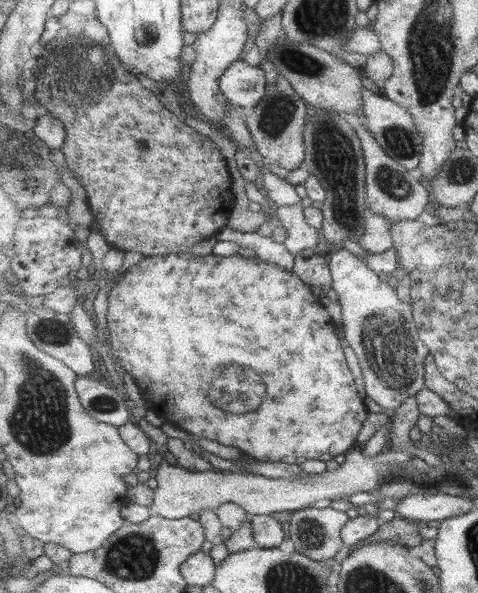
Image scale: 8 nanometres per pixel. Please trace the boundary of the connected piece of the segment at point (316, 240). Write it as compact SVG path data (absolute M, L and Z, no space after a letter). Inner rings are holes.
M300 203L280 206L277 217L277 223L287 232L284 243L294 255L305 249L315 249L315 253L321 253L324 242L322 232L306 221L305 209Z

